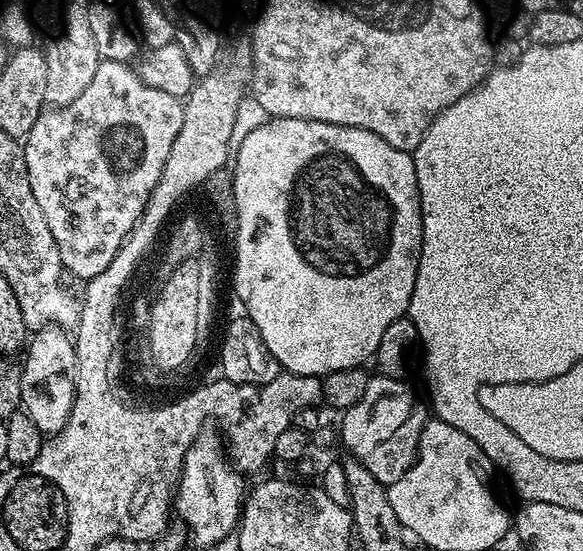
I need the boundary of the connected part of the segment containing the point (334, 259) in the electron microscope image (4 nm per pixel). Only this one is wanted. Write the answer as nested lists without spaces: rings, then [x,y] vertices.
[[[269,118],[268,123],[260,123],[244,140],[239,140],[238,146],[234,151],[234,163],[236,159],[236,171],[231,172],[232,188],[234,189],[234,201],[236,209],[234,218],[236,218],[236,272],[233,273],[232,279],[236,282],[236,295],[240,298],[240,303],[245,307],[247,318],[258,325],[258,333],[262,333],[262,341],[266,341],[266,349],[274,353],[274,357],[280,362],[281,368],[289,375],[315,375],[323,377],[334,373],[338,369],[350,369],[367,364],[375,356],[378,349],[378,341],[382,341],[382,333],[386,333],[389,325],[394,325],[394,321],[405,318],[410,307],[410,297],[414,293],[414,281],[418,277],[418,261],[422,253],[422,225],[425,223],[425,216],[420,216],[420,178],[421,176],[414,169],[412,155],[402,149],[394,149],[378,133],[370,133],[366,129],[354,129],[346,125],[330,125],[326,121],[306,121],[305,119],[273,119]]]

